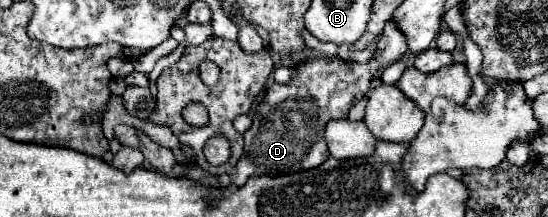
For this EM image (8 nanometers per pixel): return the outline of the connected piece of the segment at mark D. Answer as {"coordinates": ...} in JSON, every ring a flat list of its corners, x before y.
{"coordinates":[[389,21,375,47,375,57,365,65,349,65,337,55,313,57,297,63,297,75,289,83,273,83,271,87,267,87,263,103,257,105,257,111,253,115,253,125,245,133,245,153,237,161,235,169,225,175,209,175,199,167,185,167,187,177,201,185,227,187,231,183,243,185,249,177,283,175,319,167,329,157,327,143,323,137,325,125,331,119,345,119,347,111,369,91,373,75,379,69,385,69,391,63,399,61,405,51,405,35,393,25,393,21]]}

